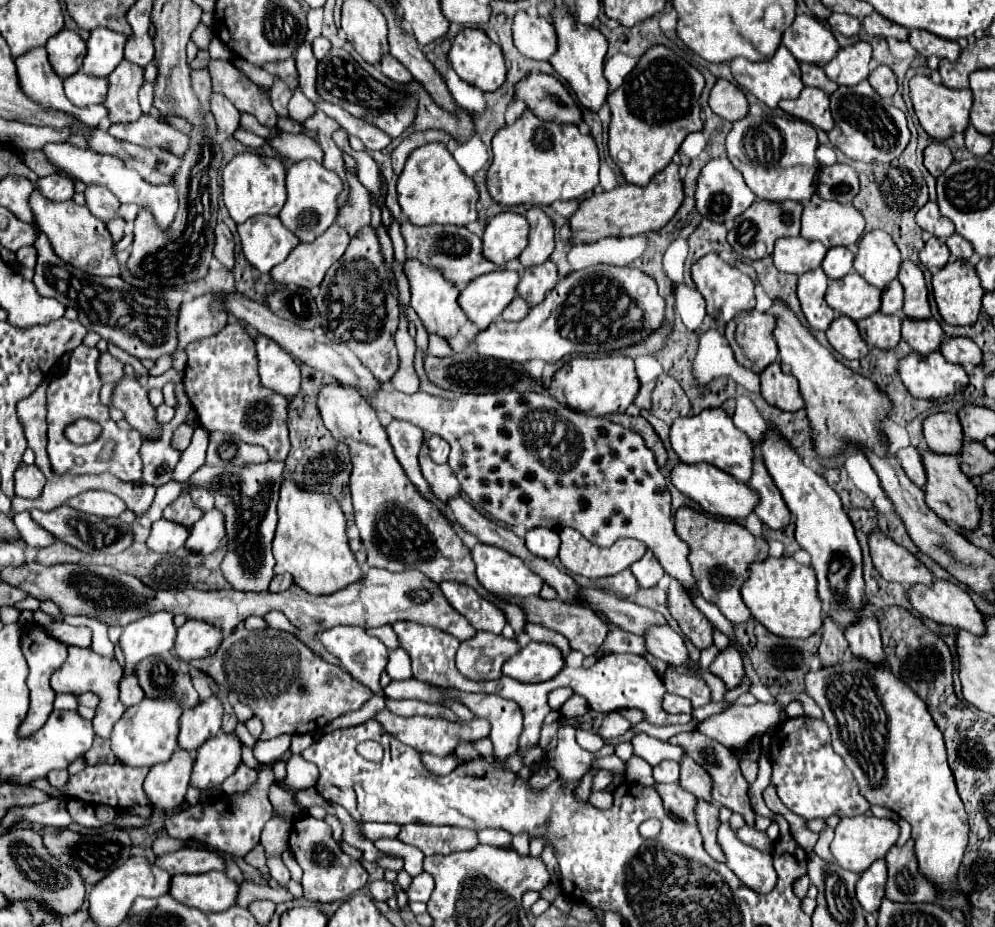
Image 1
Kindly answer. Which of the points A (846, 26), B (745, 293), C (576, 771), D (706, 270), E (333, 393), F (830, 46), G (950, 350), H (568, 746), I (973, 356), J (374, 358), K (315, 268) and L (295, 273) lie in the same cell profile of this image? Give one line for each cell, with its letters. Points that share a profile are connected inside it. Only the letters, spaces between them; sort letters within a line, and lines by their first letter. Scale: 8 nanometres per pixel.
A
B D
C H
E
F
G I
J
K L

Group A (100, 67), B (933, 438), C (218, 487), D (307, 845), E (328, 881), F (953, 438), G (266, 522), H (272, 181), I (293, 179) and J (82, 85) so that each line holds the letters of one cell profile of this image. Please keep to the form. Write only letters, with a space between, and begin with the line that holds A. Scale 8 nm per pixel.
A
B F
C G
D E
H
I
J

